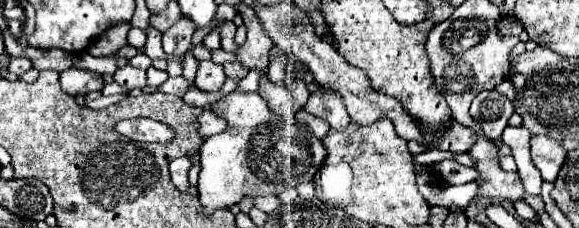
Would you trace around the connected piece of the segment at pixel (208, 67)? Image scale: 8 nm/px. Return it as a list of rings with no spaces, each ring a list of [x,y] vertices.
[[[211,60],[199,62],[199,70],[197,70],[197,78],[195,78],[195,84],[197,84],[199,90],[219,92],[223,82],[225,82],[223,66],[219,66],[219,64],[211,62]]]

